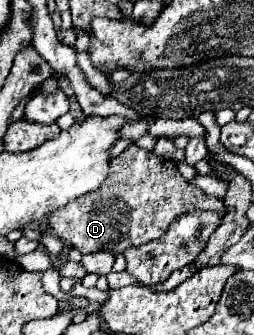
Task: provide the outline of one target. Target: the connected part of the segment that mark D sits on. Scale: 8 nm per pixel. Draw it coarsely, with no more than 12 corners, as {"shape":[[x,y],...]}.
{"shape":[[130,146],[96,192],[50,216],[82,254],[160,238],[222,212],[176,162]]}

